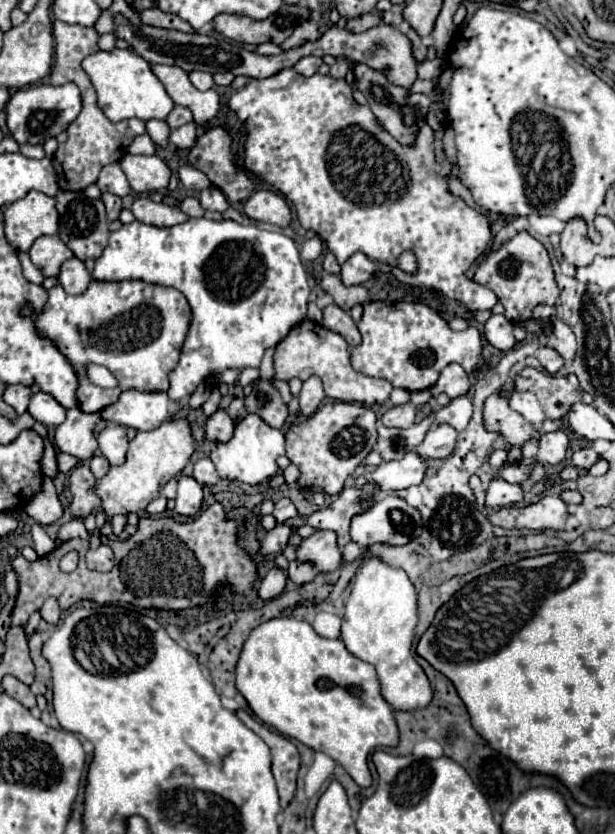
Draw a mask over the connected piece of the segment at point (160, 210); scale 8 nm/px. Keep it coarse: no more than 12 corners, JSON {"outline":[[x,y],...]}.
{"outline":[[139,196],[131,212],[143,224],[171,228],[189,220],[179,208]]}

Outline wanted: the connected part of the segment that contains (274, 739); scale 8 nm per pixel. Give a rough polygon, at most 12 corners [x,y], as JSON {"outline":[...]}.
{"outline":[[245,710],[237,718],[267,742],[273,776],[287,808],[297,788],[297,746],[259,724]]}

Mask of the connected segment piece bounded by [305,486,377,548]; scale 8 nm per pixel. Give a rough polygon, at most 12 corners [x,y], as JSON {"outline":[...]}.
{"outline":[[343,488],[337,500],[307,516],[315,530],[333,530],[337,546],[351,542],[351,516],[373,504],[377,488]]}

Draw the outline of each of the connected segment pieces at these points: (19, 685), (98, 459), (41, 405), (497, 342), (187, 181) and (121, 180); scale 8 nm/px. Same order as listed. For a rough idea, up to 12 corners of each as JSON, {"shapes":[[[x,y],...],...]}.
{"shapes":[[[5,676],[1,686],[11,698],[33,708],[33,692],[15,676]],[[93,456],[89,462],[93,476],[99,480],[109,472],[103,456]],[[45,392],[31,396],[27,412],[45,426],[59,426],[65,408]],[[503,314],[485,322],[483,334],[491,346],[503,352],[517,342],[513,324]],[[189,164],[179,168],[179,180],[187,190],[211,186],[207,176]],[[107,164],[97,180],[101,192],[131,192],[119,164]]]}

